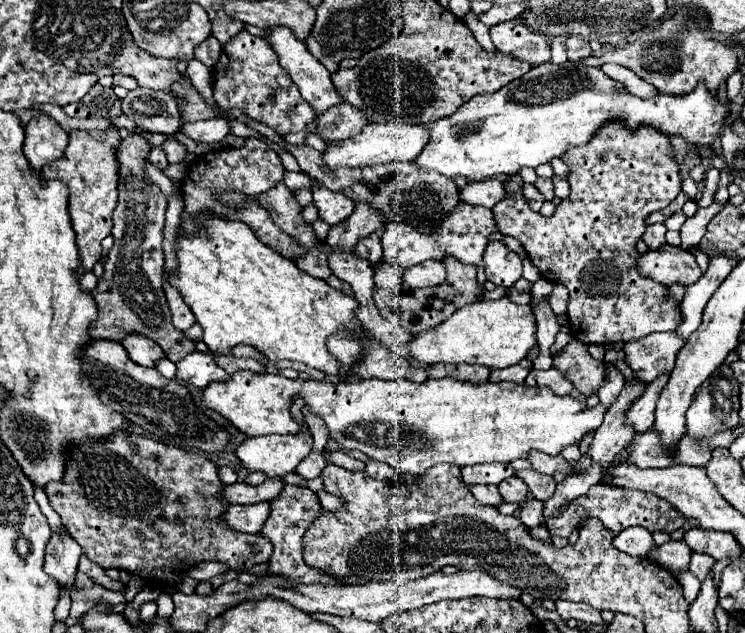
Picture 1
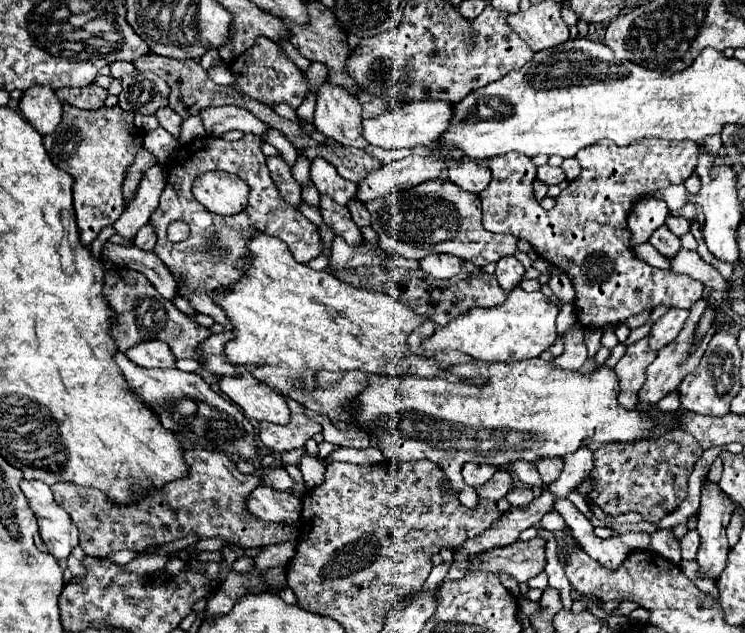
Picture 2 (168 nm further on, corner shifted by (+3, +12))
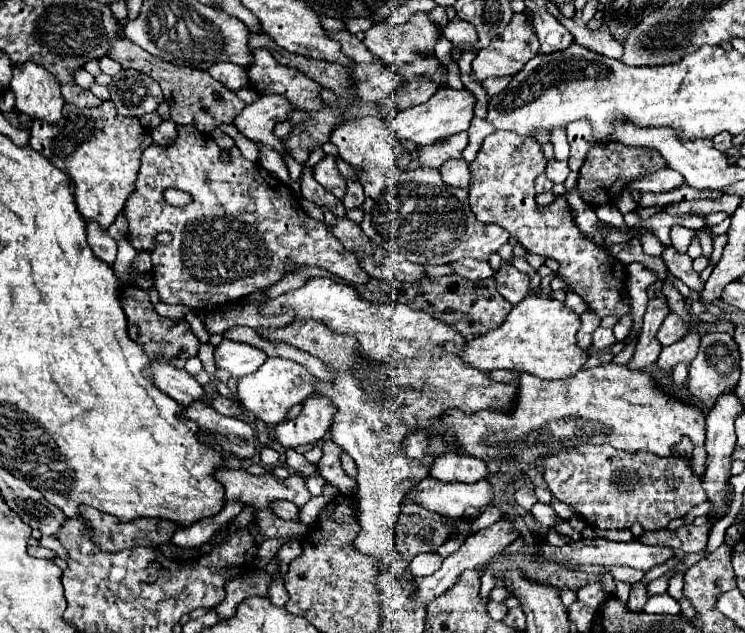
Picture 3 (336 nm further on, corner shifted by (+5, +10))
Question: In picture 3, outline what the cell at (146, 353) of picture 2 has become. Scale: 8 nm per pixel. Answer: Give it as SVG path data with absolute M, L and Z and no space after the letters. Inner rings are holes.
M151 360L153 382L161 392L169 394L175 402L189 406L193 400L205 400L205 388L185 370L175 370L167 360Z

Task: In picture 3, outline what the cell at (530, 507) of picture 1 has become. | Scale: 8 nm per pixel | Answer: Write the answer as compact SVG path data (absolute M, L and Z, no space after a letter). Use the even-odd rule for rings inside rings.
M521 486L521 488L515 492L513 500L515 500L515 504L519 504L519 506L525 508L525 510L531 510L533 504L539 502L537 496L535 496L535 492L533 492L533 488L529 488L529 486Z

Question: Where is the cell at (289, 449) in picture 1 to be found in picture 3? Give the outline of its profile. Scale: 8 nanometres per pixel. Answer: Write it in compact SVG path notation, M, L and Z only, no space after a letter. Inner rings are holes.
M311 394L303 402L303 410L297 418L275 426L273 440L289 448L319 442L331 428L333 416L335 416L335 406L331 398L321 394Z

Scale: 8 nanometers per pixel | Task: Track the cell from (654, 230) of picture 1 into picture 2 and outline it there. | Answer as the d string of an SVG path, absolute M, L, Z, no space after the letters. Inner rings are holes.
M663 224L661 228L657 228L657 232L653 232L653 236L649 238L649 242L663 254L663 256L673 256L679 248L681 248L681 242L679 238Z

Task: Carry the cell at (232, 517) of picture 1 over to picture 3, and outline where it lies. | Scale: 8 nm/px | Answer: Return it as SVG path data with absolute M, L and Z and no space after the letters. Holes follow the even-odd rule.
M279 500L279 502L273 502L273 510L275 510L275 514L279 516L279 518L283 518L283 520L291 520L291 522L299 522L299 512L301 512L301 508L299 506L295 506L293 502L287 502L287 500Z

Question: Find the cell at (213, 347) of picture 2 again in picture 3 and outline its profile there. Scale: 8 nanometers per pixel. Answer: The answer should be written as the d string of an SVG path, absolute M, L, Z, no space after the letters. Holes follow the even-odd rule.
M223 338L223 342L215 348L215 364L237 378L253 374L265 362L265 358L267 354L263 350L233 342L229 338Z

